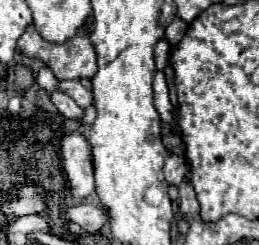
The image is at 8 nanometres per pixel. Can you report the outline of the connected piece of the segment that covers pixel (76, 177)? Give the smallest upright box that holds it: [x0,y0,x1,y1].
[59,131,95,199]

